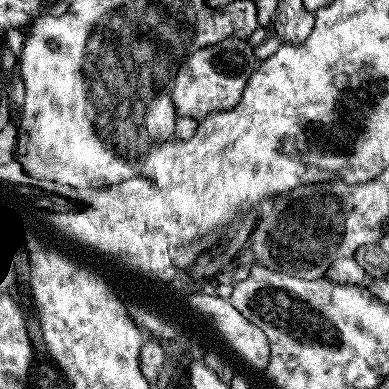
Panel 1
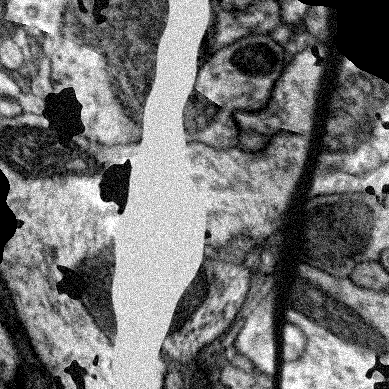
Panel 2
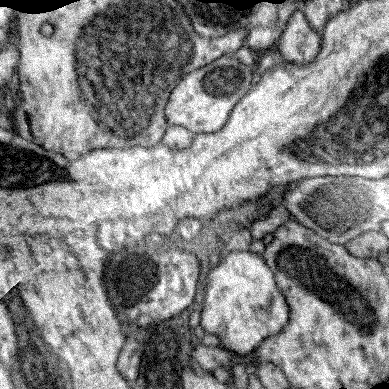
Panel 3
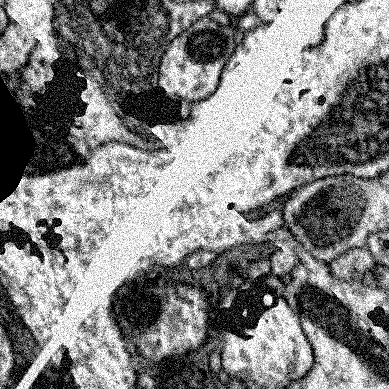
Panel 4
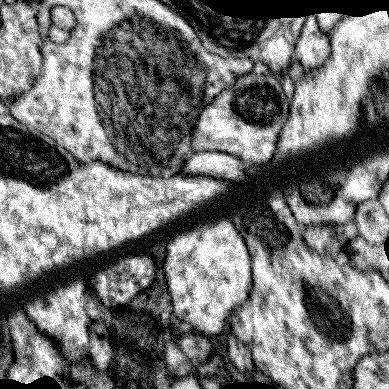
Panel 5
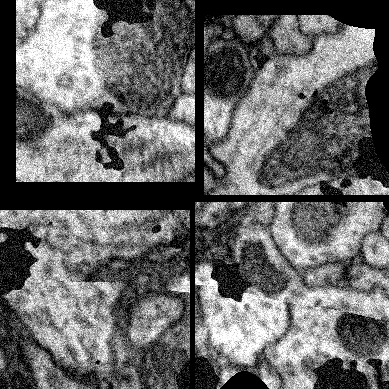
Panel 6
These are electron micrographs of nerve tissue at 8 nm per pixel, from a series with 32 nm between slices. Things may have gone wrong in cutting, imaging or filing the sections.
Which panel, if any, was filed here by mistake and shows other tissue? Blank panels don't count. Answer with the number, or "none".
none

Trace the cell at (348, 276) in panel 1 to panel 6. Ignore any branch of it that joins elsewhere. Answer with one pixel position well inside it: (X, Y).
(326, 275)

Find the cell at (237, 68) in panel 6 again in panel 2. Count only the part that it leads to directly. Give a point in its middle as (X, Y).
(238, 79)

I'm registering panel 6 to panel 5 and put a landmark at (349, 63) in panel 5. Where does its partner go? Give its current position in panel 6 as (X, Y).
(330, 64)

